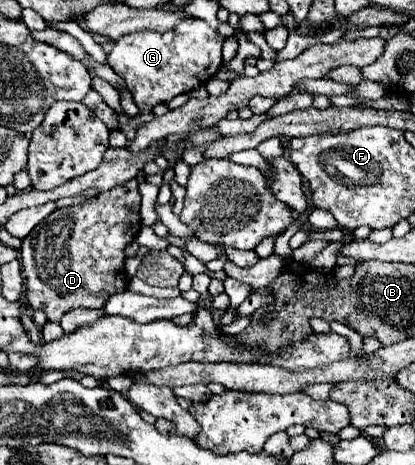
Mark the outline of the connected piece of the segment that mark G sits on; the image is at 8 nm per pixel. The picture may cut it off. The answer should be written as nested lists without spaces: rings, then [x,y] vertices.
[[[191,18],[189,22],[177,24],[169,34],[143,30],[121,36],[109,52],[107,62],[127,82],[141,112],[151,112],[155,104],[165,104],[211,80],[221,68],[221,48],[223,36],[213,32],[203,20]]]

